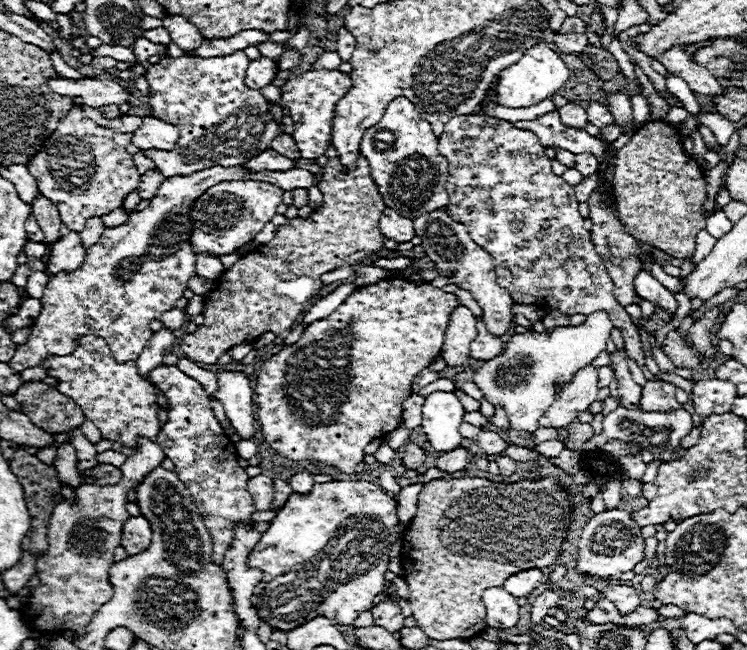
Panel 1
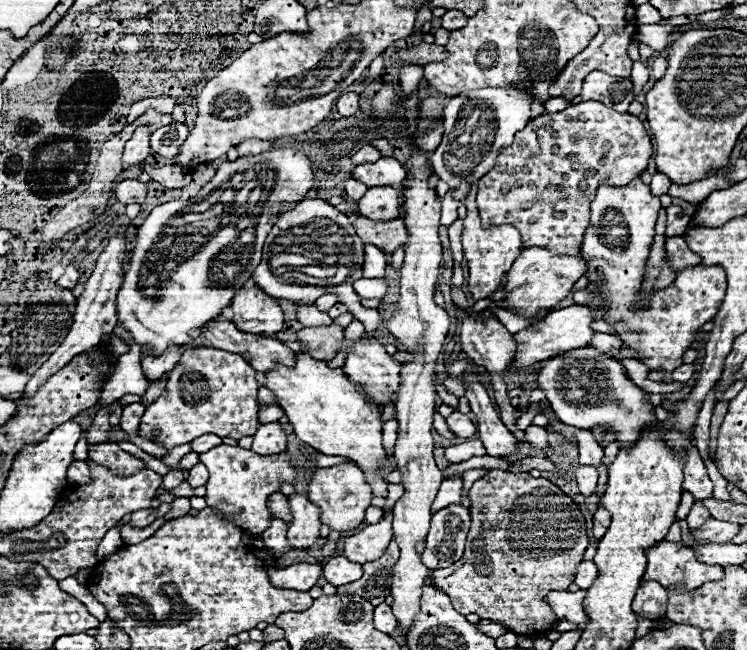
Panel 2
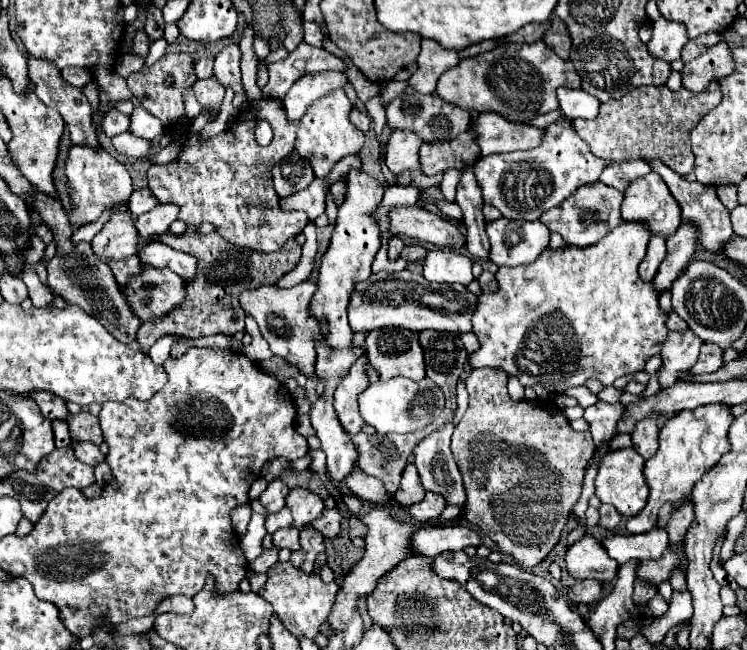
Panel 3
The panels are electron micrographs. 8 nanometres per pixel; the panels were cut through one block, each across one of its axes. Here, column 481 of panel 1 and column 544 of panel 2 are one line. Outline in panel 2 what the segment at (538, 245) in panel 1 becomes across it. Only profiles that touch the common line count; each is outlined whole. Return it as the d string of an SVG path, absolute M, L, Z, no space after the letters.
M596 100L568 106L556 114L542 114L530 120L528 126L516 134L512 146L500 152L496 166L480 178L476 204L482 226L512 224L520 230L524 248L544 246L552 252L578 252L586 224L590 222L590 202L596 196L598 184L602 180L608 180L612 186L628 184L646 170L650 156L650 136L638 116L620 114Z

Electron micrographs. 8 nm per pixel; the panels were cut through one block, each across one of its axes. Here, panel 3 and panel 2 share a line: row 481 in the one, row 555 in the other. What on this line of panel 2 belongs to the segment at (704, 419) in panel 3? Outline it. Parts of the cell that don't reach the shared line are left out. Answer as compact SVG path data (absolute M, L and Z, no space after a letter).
M658 542L656 546L646 548L648 566L642 576L642 582L654 580L662 586L684 584L684 588L698 588L706 582L722 580L722 566L708 566L698 562L698 556L692 546L676 542Z

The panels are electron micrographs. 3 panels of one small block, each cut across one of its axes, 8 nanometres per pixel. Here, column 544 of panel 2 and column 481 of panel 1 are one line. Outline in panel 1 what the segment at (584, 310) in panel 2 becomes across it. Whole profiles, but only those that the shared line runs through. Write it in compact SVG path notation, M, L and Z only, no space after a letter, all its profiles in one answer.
M476 318L476 330L478 330L478 336L470 344L470 356L476 360L490 360L498 356L504 348L504 342L500 340L500 336L494 336L492 332L488 332L482 318Z

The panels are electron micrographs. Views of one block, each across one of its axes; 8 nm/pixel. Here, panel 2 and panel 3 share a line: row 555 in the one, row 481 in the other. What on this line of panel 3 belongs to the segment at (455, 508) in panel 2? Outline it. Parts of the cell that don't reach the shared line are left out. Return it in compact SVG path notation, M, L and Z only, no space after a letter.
M452 422L444 424L440 430L426 436L418 444L414 454L422 486L426 490L442 494L450 506L462 508L466 504L466 492L458 464L450 450L452 430L454 430Z

